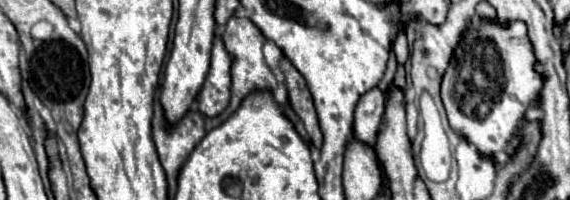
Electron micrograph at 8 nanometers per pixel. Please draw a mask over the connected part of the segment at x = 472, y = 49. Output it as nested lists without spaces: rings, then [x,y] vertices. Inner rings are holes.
[[[481,21],[463,35],[443,75],[441,97],[449,125],[467,137],[479,153],[493,155],[495,151],[505,151],[519,131],[519,121],[543,85],[533,65],[535,57],[527,39],[527,27],[521,21],[513,21],[507,29],[501,23]]]

